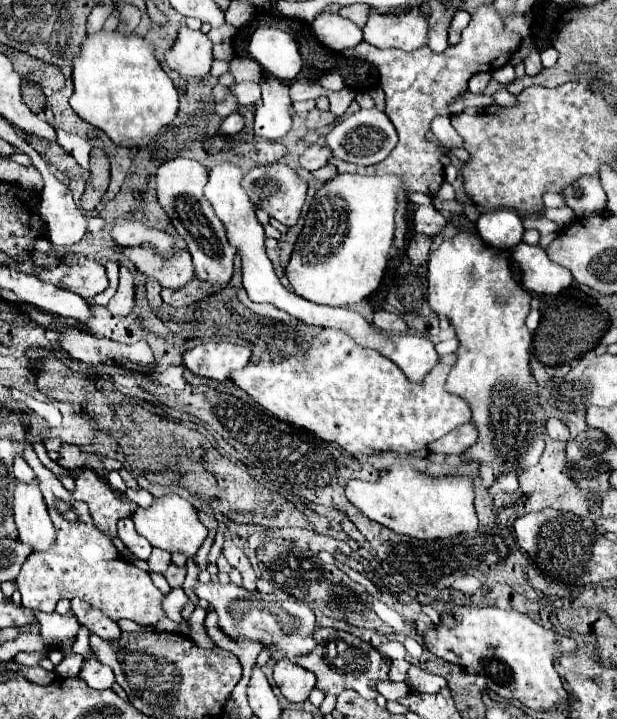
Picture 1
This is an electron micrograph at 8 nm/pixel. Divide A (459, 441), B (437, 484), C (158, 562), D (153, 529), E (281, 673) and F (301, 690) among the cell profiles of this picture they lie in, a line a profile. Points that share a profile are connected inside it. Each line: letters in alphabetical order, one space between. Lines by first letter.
A
B
C
D
E F

